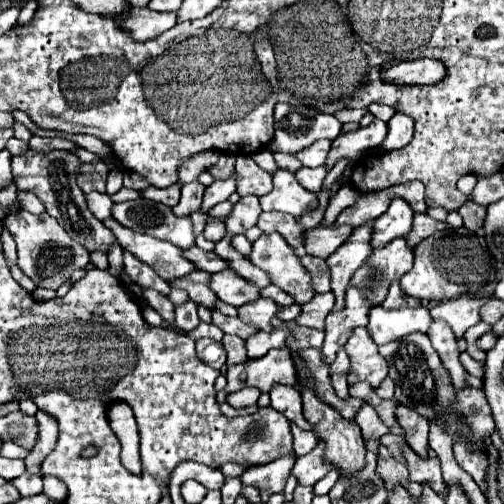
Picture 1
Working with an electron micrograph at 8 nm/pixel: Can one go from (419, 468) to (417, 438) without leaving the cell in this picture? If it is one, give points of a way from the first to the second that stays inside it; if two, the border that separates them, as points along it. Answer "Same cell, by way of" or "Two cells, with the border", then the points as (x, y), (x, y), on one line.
Two cells, with the border (407, 444), (418, 455), (420, 455), (420, 457), (423, 458), (427, 457), (429, 448)

